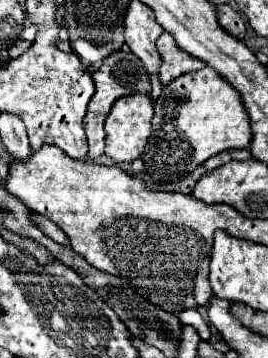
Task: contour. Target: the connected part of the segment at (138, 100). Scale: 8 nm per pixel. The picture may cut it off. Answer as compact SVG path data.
M135 93L135 95L119 97L105 119L105 133L107 133L105 155L117 163L135 161L143 153L147 139L151 135L151 117L153 117L153 101L147 95Z

